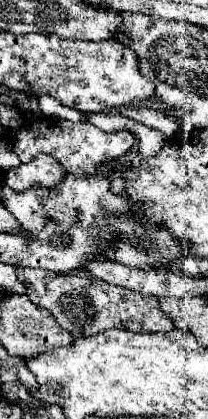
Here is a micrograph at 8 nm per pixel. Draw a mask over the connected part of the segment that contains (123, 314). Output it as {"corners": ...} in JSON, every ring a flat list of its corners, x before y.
{"corners":[[17,269,17,277,27,285,29,301,51,311,55,321,75,339,91,337,111,327,135,333,169,333,173,329,171,319,163,317,163,313,155,309,155,297,143,297,141,293,109,285,87,271,55,273,49,269]]}

